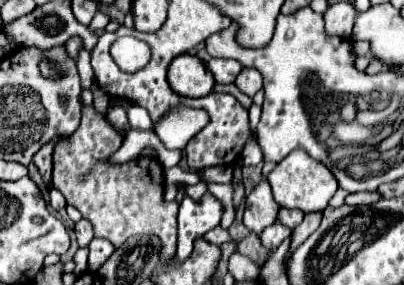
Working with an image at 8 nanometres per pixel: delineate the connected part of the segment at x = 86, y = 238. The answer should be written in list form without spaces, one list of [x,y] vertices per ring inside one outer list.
[[[82,218],[80,222],[74,224],[74,234],[76,234],[76,238],[78,238],[78,246],[88,246],[90,240],[92,240],[92,236],[94,236],[92,224]]]

